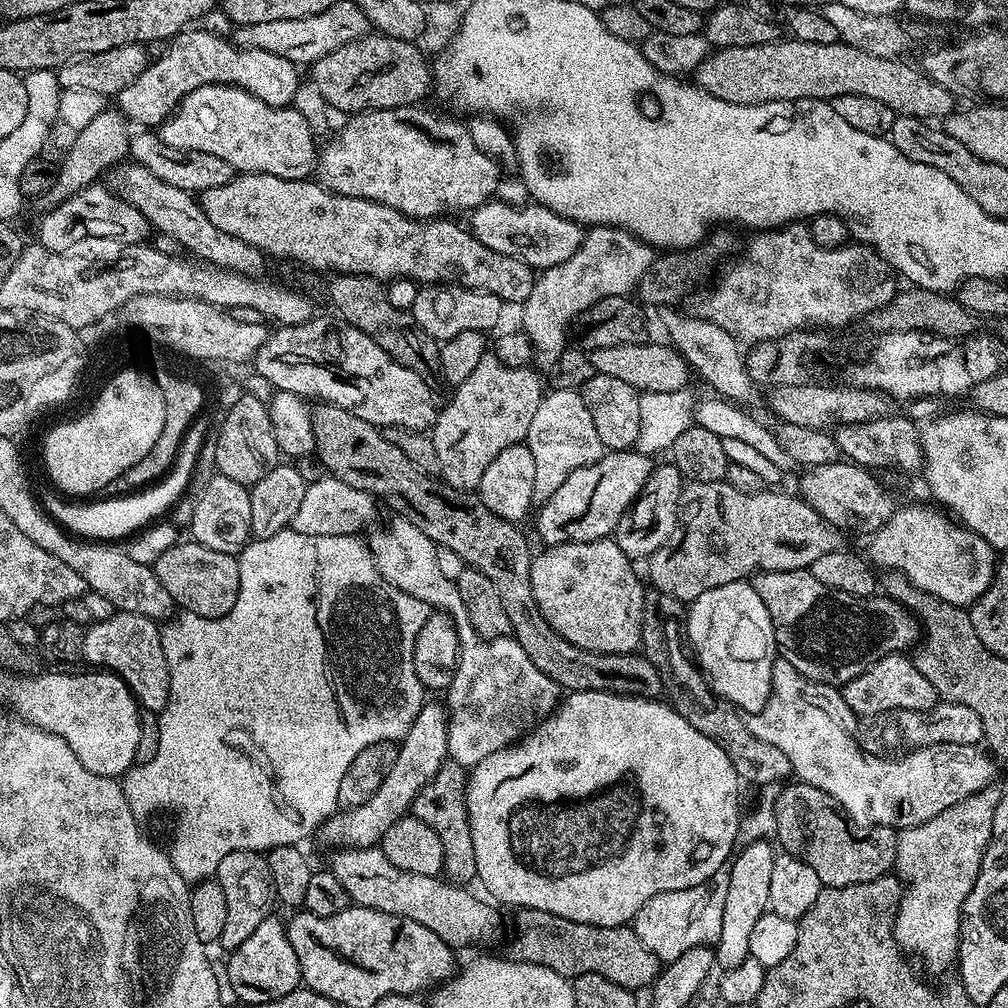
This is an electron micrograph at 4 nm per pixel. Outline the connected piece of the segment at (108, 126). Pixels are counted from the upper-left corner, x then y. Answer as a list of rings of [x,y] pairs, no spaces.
[[[106,108],[82,131],[75,133],[70,150],[64,156],[62,166],[59,165],[57,169],[54,186],[39,197],[38,204],[41,204],[41,209],[56,208],[75,193],[95,185],[104,171],[107,173],[110,169],[117,167],[129,155],[132,136],[128,128],[130,129],[127,117],[121,115],[119,109]]]

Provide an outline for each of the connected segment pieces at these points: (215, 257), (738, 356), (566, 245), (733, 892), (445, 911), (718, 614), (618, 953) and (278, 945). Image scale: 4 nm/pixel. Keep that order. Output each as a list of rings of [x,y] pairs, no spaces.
[[[135,162],[121,163],[111,176],[116,183],[116,195],[134,206],[134,210],[141,212],[159,235],[178,238],[181,249],[189,257],[213,264],[216,268],[234,270],[238,274],[259,277],[265,275],[265,253],[250,246],[250,242],[242,242],[242,238],[234,238],[234,234],[226,234],[226,230],[218,230],[218,226],[214,226],[210,218],[206,218],[199,199],[193,193],[170,186],[169,182],[162,182],[161,178],[156,178],[150,170]]]
[[[659,305],[658,320],[666,330],[669,343],[684,356],[689,367],[714,390],[717,395],[740,406],[748,406],[758,391],[757,385],[749,376],[745,357],[739,341],[717,323],[704,317],[682,314],[673,305]]]
[[[491,200],[473,209],[469,219],[470,231],[483,245],[499,253],[518,257],[534,270],[553,268],[566,262],[566,258],[570,258],[584,241],[585,229],[581,225],[539,202],[529,202],[518,208]]]
[[[762,839],[755,840],[753,844],[743,845],[727,865],[728,884],[723,885],[722,934],[714,945],[716,963],[721,969],[740,966],[750,957],[750,934],[758,923],[758,918],[762,918],[762,914],[769,911],[770,877],[778,852],[775,847],[772,849],[768,844],[771,843],[767,839]]]
[[[378,846],[342,848],[331,855],[330,870],[334,878],[342,882],[342,890],[346,890],[353,905],[419,922],[426,926],[426,930],[434,930],[434,934],[454,950],[467,944],[492,944],[500,936],[501,909],[487,899],[471,896],[468,890],[453,886],[447,879],[398,870],[398,866],[393,866]]]
[[[739,580],[738,582],[726,582],[726,586],[714,586],[714,590],[706,590],[706,594],[698,594],[698,598],[691,601],[686,608],[686,631],[688,633],[688,644],[694,653],[695,663],[698,665],[709,689],[725,704],[732,705],[733,708],[744,714],[761,712],[766,706],[766,702],[772,693],[772,671],[778,659],[776,651],[776,639],[774,638],[774,626],[770,618],[770,610],[766,610],[766,602],[758,598],[758,590],[748,580]]]
[[[522,908],[515,913],[516,933],[512,936],[511,955],[529,964],[546,966],[558,974],[575,978],[582,974],[602,974],[610,982],[633,990],[647,989],[662,971],[662,961],[646,950],[632,926],[594,926],[574,922],[546,910]]]
[[[270,914],[258,925],[258,930],[242,942],[226,960],[230,983],[240,1002],[263,1006],[266,1002],[282,998],[301,987],[298,957],[294,955],[294,946],[290,946],[285,921],[276,914]]]

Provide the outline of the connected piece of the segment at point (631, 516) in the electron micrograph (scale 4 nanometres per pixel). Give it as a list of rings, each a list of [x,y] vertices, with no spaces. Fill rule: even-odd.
[[[671,462],[657,463],[653,467],[650,478],[646,478],[646,486],[642,486],[640,496],[629,508],[624,511],[624,516],[618,522],[614,533],[616,545],[633,562],[643,561],[654,555],[658,549],[674,534],[678,522],[680,509],[680,495],[684,492],[686,481],[678,466]]]

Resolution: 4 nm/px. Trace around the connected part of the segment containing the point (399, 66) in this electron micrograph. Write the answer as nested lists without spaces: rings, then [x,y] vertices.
[[[369,34],[354,42],[346,42],[346,46],[318,58],[316,63],[311,65],[310,72],[310,80],[321,91],[329,109],[336,111],[337,108],[338,111],[344,112],[343,114],[367,112],[373,108],[416,106],[423,101],[420,99],[434,88],[429,57],[420,52],[415,43],[381,34]]]

